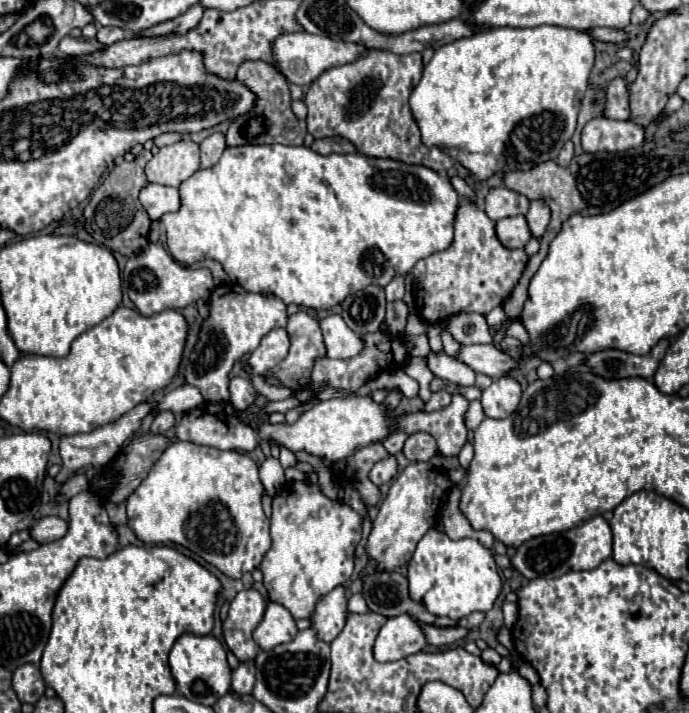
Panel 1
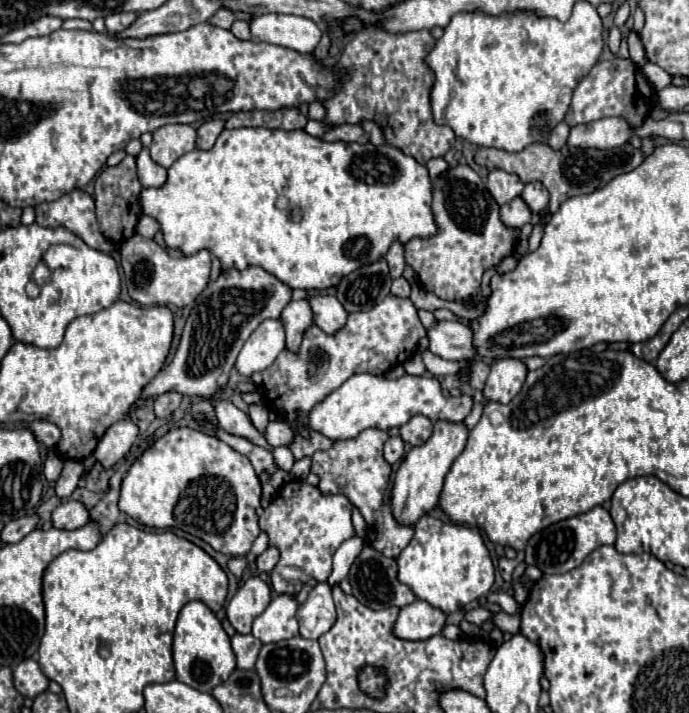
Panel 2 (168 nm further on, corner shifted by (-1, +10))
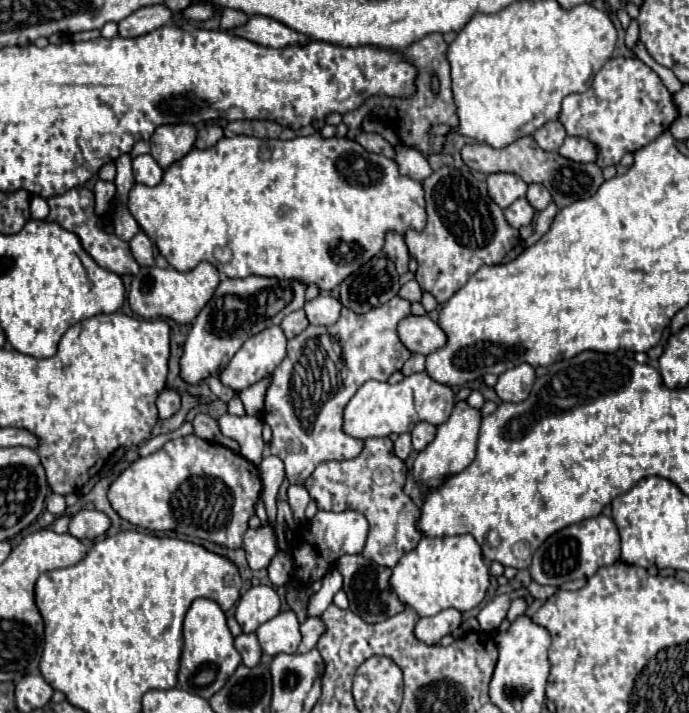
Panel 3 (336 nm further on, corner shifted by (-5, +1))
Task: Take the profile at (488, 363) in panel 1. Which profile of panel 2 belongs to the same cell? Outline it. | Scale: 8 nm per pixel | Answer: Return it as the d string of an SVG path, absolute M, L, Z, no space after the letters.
M439 321L427 331L429 349L447 361L469 361L477 357L473 329L459 321Z

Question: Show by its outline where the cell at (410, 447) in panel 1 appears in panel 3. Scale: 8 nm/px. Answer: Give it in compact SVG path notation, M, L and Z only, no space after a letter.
M419 422L415 424L411 436L413 436L413 448L419 452L435 438L435 426L429 422Z

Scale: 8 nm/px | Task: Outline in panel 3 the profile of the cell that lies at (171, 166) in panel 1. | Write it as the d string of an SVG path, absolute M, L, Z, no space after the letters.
M193 124L159 126L151 136L151 156L165 170L193 148L195 138L197 130Z

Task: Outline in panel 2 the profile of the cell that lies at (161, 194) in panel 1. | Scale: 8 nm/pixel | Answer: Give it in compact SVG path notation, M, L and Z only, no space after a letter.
M147 147L137 155L137 173L143 187L161 187L167 181L167 169L151 161Z

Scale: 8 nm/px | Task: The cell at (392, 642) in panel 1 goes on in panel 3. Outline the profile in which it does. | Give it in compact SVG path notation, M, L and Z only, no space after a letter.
M455 608L441 610L435 616L421 618L415 626L415 636L425 644L437 644L445 634L451 634L461 624L461 612Z

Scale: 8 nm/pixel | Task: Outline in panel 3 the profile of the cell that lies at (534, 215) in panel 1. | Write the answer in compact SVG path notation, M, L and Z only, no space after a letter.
M529 184L529 190L527 190L527 200L529 204L535 208L535 210L543 210L547 208L547 204L551 202L551 194L545 186L541 184Z

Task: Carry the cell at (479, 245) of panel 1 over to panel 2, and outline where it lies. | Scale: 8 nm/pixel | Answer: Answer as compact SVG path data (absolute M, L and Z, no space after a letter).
M469 165L451 167L433 181L433 189L433 213L441 231L429 239L411 239L405 245L405 261L415 269L427 291L439 299L463 301L479 293L487 269L497 267L513 253L519 233L501 223L499 205Z

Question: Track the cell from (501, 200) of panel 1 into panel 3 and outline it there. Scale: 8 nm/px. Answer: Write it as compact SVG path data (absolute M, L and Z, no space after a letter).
M495 172L487 176L487 190L489 196L501 206L511 206L517 198L523 198L527 192L527 184L511 172Z

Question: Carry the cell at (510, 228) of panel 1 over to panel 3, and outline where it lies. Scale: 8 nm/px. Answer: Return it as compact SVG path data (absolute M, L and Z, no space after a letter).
M527 198L515 200L515 202L505 210L505 218L507 218L507 222L509 222L513 228L521 228L521 226L529 224L531 218L533 218L533 214L535 214L535 210L533 210L533 206L527 202Z

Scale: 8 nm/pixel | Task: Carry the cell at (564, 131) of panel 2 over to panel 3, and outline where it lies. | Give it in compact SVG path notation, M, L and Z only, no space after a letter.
M551 120L551 122L545 122L539 130L535 130L533 138L535 142L543 148L543 150L559 150L559 146L563 144L565 140L565 128L559 120Z

